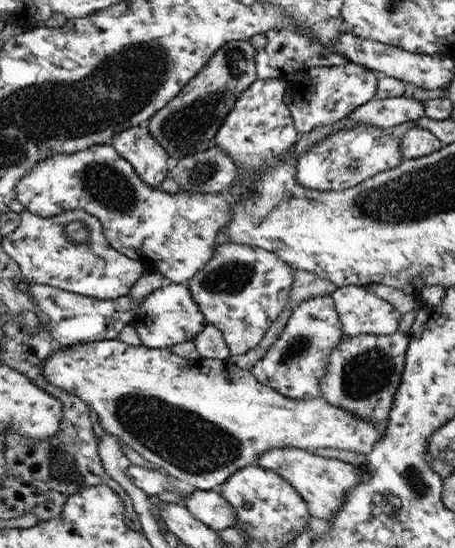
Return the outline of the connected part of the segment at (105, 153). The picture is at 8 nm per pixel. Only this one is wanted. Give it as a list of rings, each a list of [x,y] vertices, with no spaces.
[[[112,143],[96,145],[77,153],[59,154],[43,160],[25,176],[18,187],[18,200],[27,210],[41,217],[60,216],[68,211],[84,209],[96,214],[104,222],[107,236],[121,253],[133,261],[141,261],[145,272],[159,272],[173,284],[183,284],[212,260],[220,244],[222,229],[232,219],[232,205],[238,197],[252,189],[249,182],[235,182],[223,192],[200,194],[195,192],[168,193],[145,182],[120,150]]]

